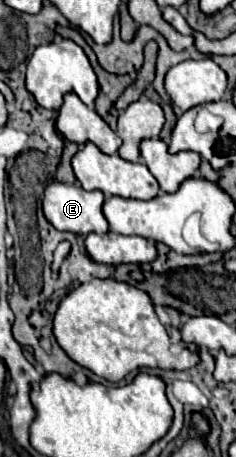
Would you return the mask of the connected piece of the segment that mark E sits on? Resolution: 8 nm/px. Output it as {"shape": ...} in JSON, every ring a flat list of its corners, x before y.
{"shape":[[50,182,44,192,44,216,56,230,66,230,74,234,106,234,108,232,108,222,102,214,102,204,104,204,104,194,98,190,84,190,78,184,64,184,64,182]]}

